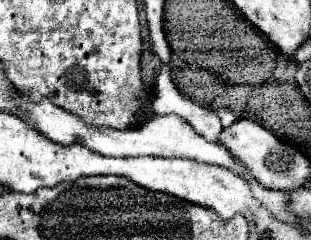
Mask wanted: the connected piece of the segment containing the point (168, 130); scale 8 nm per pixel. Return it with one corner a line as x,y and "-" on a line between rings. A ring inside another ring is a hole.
22,92
16,94
16,104
24,110
24,120
34,126
40,134
44,134
46,138
50,138
52,142
58,142
62,146
72,146
72,144
80,144
96,154
106,154
106,156
114,156
114,158
124,158
124,156
164,156
164,158
190,158
202,164
216,164
216,166
224,166
234,174
240,174
248,180
252,192
256,198
260,198
260,204
264,208
268,208
276,218
284,220
284,222
292,222
294,214
292,210
288,210
288,194
284,194
284,190
270,190
264,188
262,184
258,184
248,170
236,162
236,158
222,146
208,142
206,138
202,138
200,134
194,132
194,128
180,116
156,116
148,122
144,122
138,128
128,128
128,130
112,130
112,128
98,128
92,124
82,122
78,116
66,112
64,108
54,106
50,100
42,100
42,102
32,102
28,96
24,96

